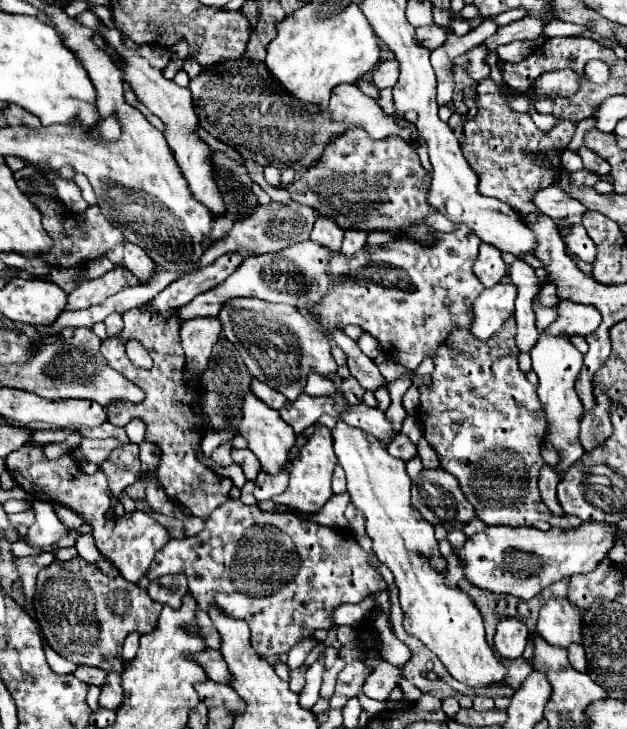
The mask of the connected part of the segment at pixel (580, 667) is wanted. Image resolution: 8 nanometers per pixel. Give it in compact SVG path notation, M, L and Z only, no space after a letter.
M572 644L568 648L568 660L570 660L570 664L572 664L574 670L586 672L586 652L584 652L582 644Z

